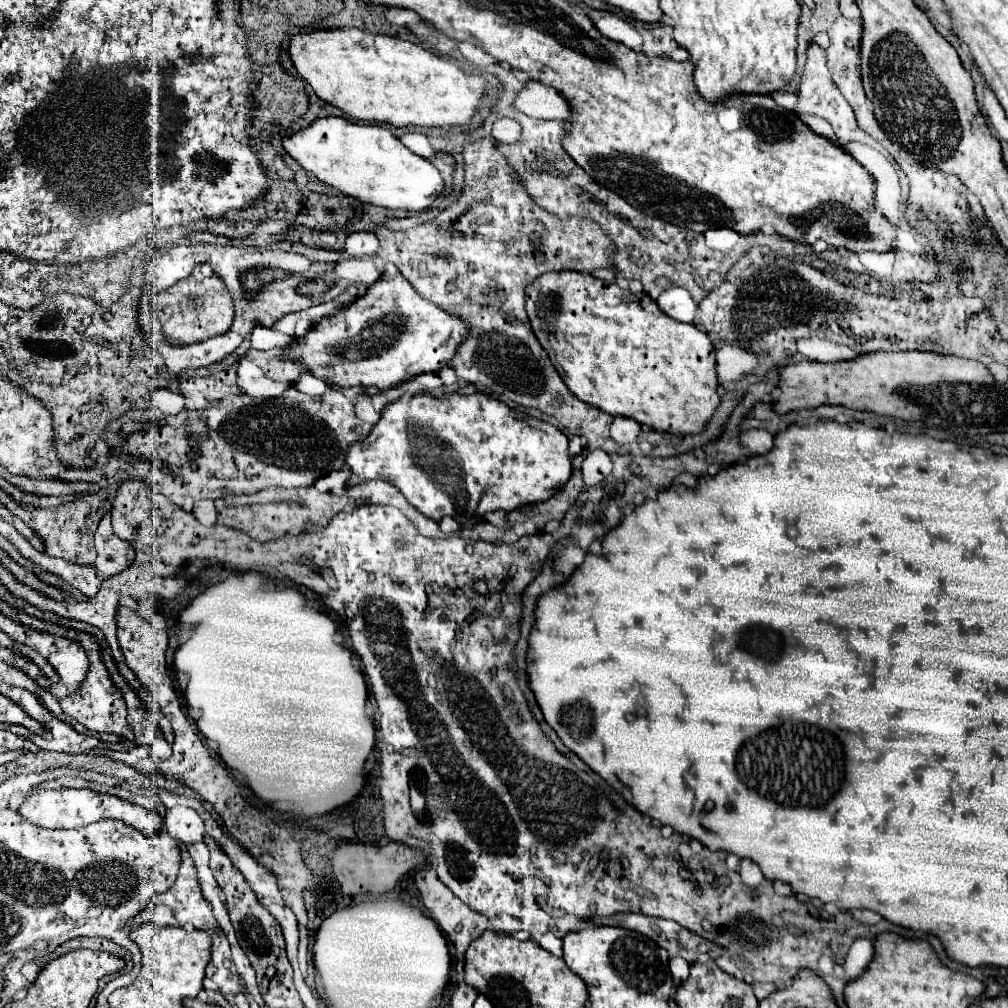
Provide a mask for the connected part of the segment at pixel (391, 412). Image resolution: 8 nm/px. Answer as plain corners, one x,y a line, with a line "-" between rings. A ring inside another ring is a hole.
407,391
383,409
379,423
365,441
349,447
345,463
363,481
385,479
393,483
425,517
441,521
441,517
449,515
461,523
465,515
481,517
487,511
513,511
521,505
547,501
569,481
573,471
567,437
557,427
541,419
533,421
529,415
521,419
521,415
503,401
485,393
447,393
443,397
433,397
429,393
-
415,449
421,449
421,459
415,457

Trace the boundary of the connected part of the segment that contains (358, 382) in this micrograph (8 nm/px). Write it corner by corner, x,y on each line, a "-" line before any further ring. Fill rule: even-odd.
387,263
383,267
381,279
367,287
363,297
341,307
333,315
323,317
303,339
299,339
297,345
291,345
289,359
305,363
305,367
327,385
339,385
343,389
361,387
381,391
397,385
399,381
407,381
429,371
437,373
447,367
449,361
455,357
459,345
467,337
467,331
471,331
471,327
467,327
465,319
459,319
443,311
439,305
425,301
397,271
397,267
393,263

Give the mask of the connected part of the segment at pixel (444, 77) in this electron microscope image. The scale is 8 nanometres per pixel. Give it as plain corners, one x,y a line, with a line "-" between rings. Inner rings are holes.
327,29
315,31
307,35
295,35
291,39
289,55
301,79
305,79
313,91
329,101
333,107
343,113
359,119
359,121
377,121
389,123
395,127
453,127
453,125
469,125
473,115
479,111
479,103
483,93
487,91
487,81
479,75
463,73
455,63
445,61
423,47
401,41
397,37
365,33
361,29

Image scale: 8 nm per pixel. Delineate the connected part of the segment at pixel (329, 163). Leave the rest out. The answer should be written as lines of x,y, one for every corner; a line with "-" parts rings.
325,117
313,121
307,129
285,137
283,147
319,181
377,207
423,211
445,187
443,177
433,163
409,151
389,129
379,125
359,125
341,117

